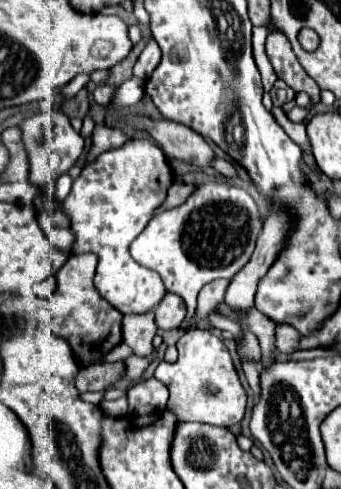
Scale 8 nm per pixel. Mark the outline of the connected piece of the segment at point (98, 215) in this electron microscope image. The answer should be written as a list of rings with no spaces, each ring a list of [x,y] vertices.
[[[130,139],[118,149],[100,153],[96,161],[86,165],[74,181],[72,193],[62,201],[64,211],[72,219],[76,243],[74,239],[50,239],[50,243],[68,255],[72,253],[72,245],[74,253],[94,251],[100,257],[94,287],[100,297],[114,305],[122,315],[148,313],[166,293],[158,273],[138,265],[130,257],[128,247],[148,225],[154,209],[158,209],[166,199],[172,179],[172,169],[158,145],[150,139]]]

